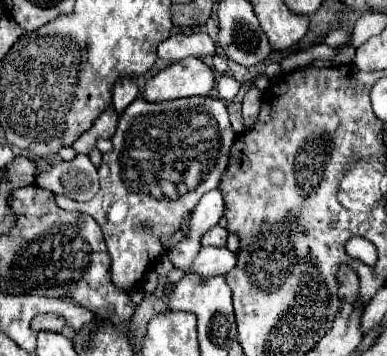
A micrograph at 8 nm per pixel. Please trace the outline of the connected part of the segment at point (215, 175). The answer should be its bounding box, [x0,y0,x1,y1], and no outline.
[56,96,236,292]

